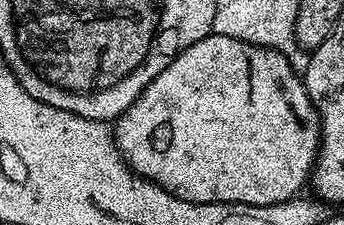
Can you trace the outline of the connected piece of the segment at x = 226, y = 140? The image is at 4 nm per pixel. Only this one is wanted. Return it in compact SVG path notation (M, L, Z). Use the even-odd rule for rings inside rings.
M215 33L207 35L202 41L194 41L194 45L190 45L184 51L180 51L174 57L174 61L170 61L170 65L166 69L162 69L162 73L158 73L158 77L154 77L154 81L150 81L150 85L146 85L146 89L140 94L140 98L134 101L134 105L130 105L130 109L126 109L124 114L114 123L114 138L116 146L120 149L120 154L128 161L129 167L138 175L156 183L162 189L166 189L172 195L177 195L179 199L185 199L191 203L245 203L246 205L274 205L275 203L285 203L287 199L295 199L301 194L300 191L309 182L312 166L316 163L316 153L320 149L320 118L316 112L315 105L310 101L310 97L304 88L304 80L290 65L290 61L286 61L286 57L282 57L282 53L278 53L274 49L266 49L258 45L250 45L246 41L238 41L234 37L222 37Z

